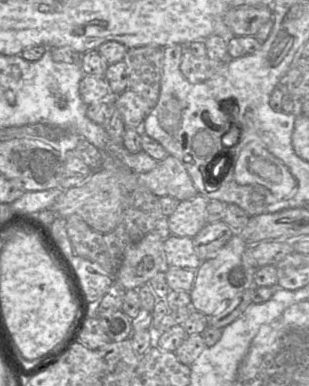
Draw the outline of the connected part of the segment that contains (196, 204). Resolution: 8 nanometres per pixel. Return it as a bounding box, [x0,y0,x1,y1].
[168,195,209,238]

